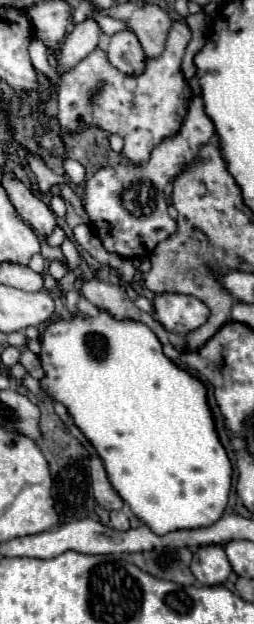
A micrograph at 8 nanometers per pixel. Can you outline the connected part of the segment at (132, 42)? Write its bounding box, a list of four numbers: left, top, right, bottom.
[108,30,144,74]

